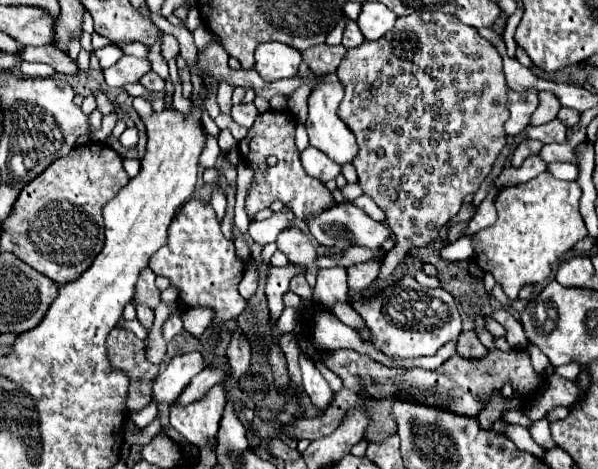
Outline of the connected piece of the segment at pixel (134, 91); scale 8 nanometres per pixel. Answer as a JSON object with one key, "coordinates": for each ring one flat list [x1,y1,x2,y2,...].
{"coordinates":[[136,83,136,85,128,85,128,87,124,87,124,91,132,97,142,97,142,99,146,99,148,103,152,103,154,99,164,99,164,97,166,97,166,91,152,93,152,91,144,89,140,83]]}

